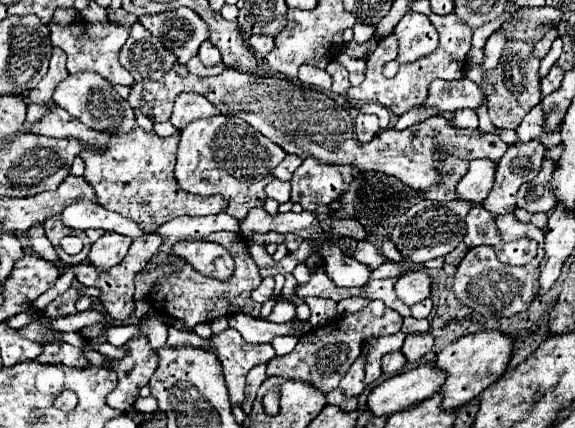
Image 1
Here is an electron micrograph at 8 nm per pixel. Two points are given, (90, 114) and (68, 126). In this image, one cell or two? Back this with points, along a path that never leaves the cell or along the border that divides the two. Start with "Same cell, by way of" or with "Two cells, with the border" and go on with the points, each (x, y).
Two cells, with the border (58, 106), (65, 109), (73, 117), (77, 117), (83, 125), (98, 132), (110, 134), (132, 133), (136, 124)

